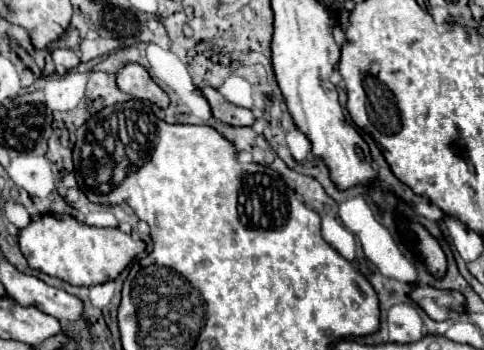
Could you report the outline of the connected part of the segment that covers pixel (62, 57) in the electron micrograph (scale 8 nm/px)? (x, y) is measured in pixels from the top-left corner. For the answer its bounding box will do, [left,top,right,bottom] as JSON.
[51,48,81,70]

